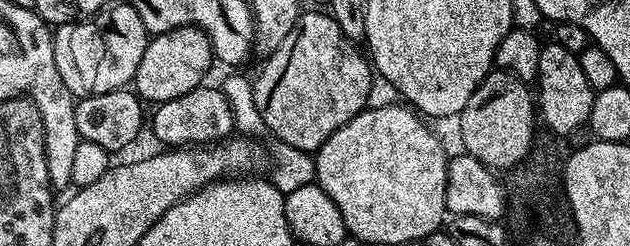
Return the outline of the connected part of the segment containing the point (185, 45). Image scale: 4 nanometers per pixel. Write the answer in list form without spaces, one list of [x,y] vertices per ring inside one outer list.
[[[182,25],[173,31],[156,33],[148,40],[145,55],[141,55],[141,63],[135,72],[133,89],[147,103],[177,99],[200,88],[206,82],[203,80],[211,65],[213,66],[213,54],[205,31],[195,25]]]

